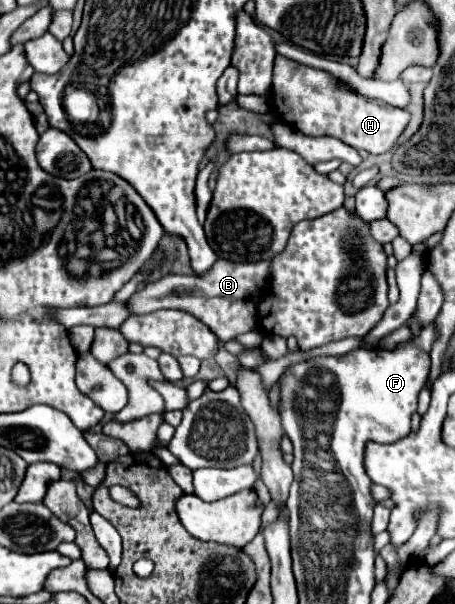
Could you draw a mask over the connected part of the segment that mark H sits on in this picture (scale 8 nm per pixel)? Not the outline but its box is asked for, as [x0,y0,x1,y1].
[271,56,409,154]

